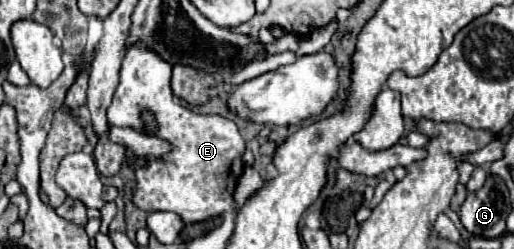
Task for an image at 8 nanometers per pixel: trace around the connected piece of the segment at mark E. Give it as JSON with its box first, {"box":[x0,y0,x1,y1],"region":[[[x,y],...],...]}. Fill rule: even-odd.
{"box":[107,44,245,224],"region":[[[143,44],[129,48],[123,58],[123,88],[115,92],[113,104],[107,108],[107,120],[113,126],[163,138],[173,146],[173,150],[163,156],[145,156],[147,166],[137,164],[137,156],[125,148],[125,158],[135,172],[131,200],[137,208],[145,212],[175,212],[185,224],[237,210],[233,192],[243,172],[245,142],[235,122],[223,116],[201,116],[175,102],[171,92],[171,66]],[[143,112],[155,116],[157,130],[145,128],[141,120]]]}

